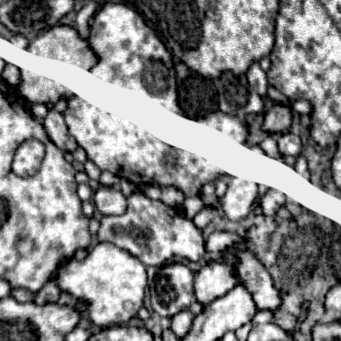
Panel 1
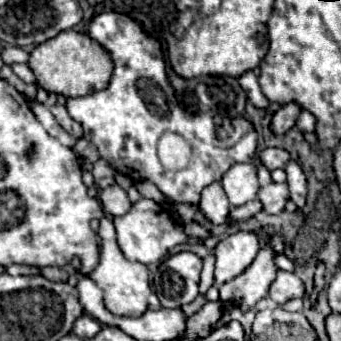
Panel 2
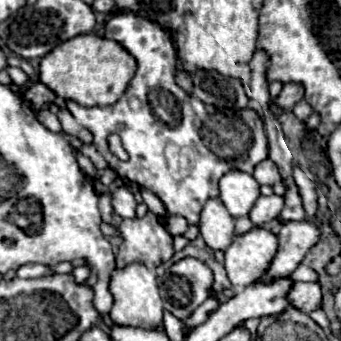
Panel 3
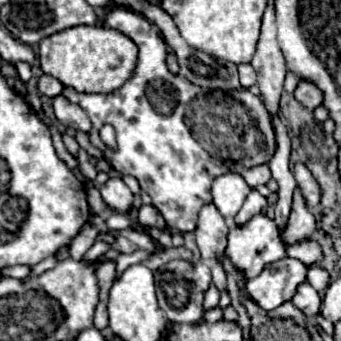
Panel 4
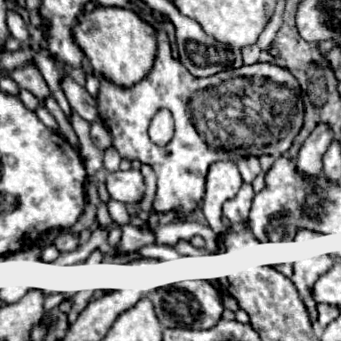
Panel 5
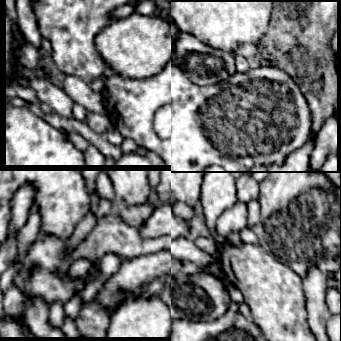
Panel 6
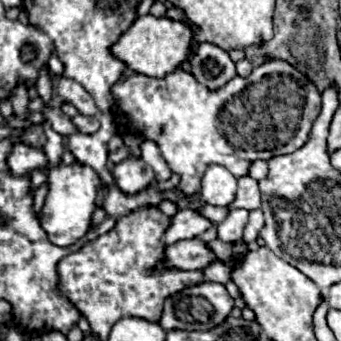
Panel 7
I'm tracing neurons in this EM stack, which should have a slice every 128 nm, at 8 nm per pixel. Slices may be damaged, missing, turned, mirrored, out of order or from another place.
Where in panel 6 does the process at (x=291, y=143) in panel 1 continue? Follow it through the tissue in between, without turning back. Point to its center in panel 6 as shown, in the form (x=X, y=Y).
(x=247, y=190)

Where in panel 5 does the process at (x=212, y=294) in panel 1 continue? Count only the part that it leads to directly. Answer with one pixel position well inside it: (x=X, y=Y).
(x=290, y=202)

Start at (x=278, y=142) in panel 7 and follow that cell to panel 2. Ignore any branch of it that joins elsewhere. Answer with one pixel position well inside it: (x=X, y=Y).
(x=125, y=123)

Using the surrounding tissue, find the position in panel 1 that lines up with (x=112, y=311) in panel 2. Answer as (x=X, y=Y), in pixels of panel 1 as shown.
(x=107, y=320)

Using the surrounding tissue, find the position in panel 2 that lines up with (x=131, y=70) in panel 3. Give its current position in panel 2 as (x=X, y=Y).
(x=123, y=62)

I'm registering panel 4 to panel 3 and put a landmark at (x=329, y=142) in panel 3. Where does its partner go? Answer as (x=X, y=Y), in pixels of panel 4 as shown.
(x=336, y=154)

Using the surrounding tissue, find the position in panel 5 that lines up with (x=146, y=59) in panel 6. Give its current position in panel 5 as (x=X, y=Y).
(x=141, y=57)

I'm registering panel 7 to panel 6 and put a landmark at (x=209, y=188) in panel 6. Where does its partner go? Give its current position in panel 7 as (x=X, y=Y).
(x=211, y=190)

